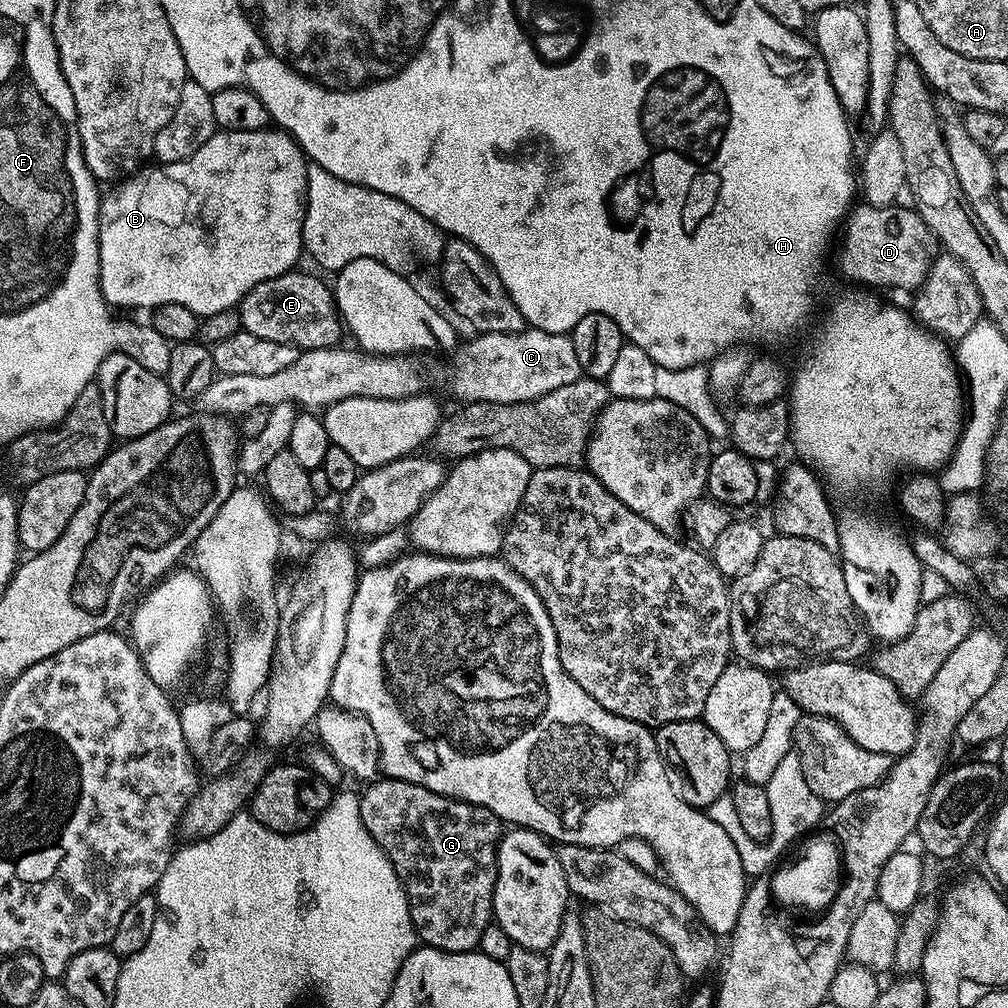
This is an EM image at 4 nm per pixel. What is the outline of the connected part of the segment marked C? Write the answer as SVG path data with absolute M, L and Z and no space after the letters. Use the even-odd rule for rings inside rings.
M528 326L523 332L482 332L473 337L469 344L461 343L451 353L448 380L460 402L517 404L550 394L558 386L570 386L582 375L571 335L550 334Z

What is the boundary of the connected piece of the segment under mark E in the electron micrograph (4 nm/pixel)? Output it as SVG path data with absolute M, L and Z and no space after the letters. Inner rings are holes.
M300 271L283 272L278 278L270 278L258 286L254 286L254 290L245 294L244 299L238 305L241 329L258 338L267 338L270 342L286 342L297 350L331 348L339 345L341 343L342 321L340 311L336 309L333 289L329 285L327 288L318 277Z

